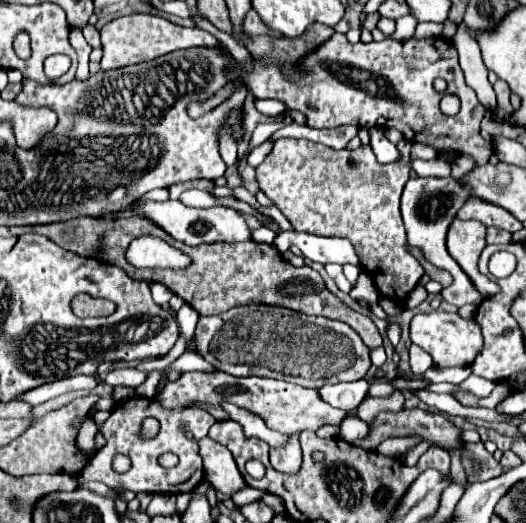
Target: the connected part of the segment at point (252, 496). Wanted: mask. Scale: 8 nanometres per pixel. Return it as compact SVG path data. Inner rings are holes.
M246 487L246 489L240 489L238 493L236 493L236 505L238 507L242 507L246 505L246 503L252 503L252 501L256 501L258 497L262 499L262 491L258 491L258 489L254 489L252 487Z

